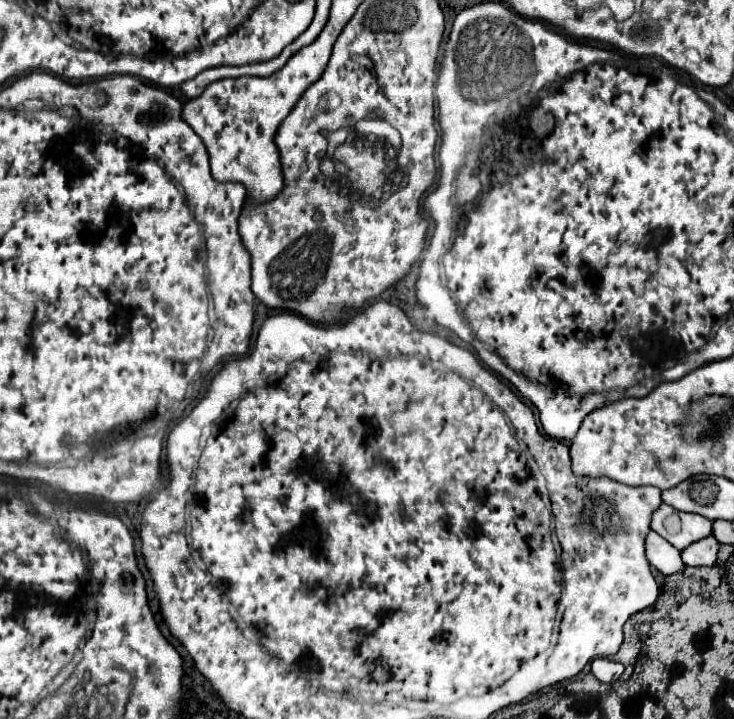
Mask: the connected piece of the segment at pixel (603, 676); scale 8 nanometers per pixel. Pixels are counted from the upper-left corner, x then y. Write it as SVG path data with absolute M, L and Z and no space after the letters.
M595 659L591 665L591 673L603 683L617 681L623 675L623 669L625 667L621 663L615 663L611 659Z

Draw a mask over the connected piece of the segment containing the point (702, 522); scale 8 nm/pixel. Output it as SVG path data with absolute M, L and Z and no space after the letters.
M663 503L653 515L651 529L677 549L687 549L691 543L713 535L713 521L701 515L677 511Z

